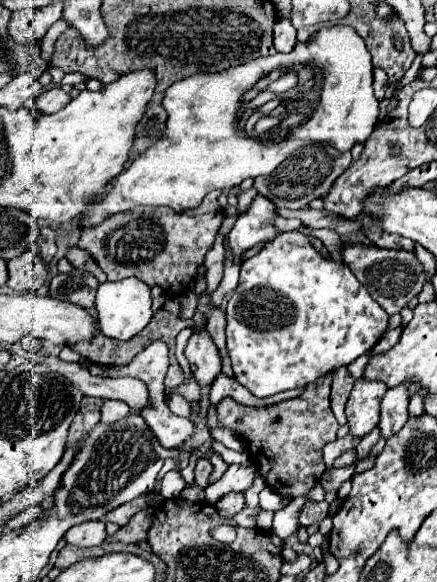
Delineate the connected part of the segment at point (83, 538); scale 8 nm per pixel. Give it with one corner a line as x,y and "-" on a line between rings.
86,522
80,526
70,528
64,534
66,544
70,546
78,546
78,548
94,548
100,546
106,538
106,530
104,530
104,522

